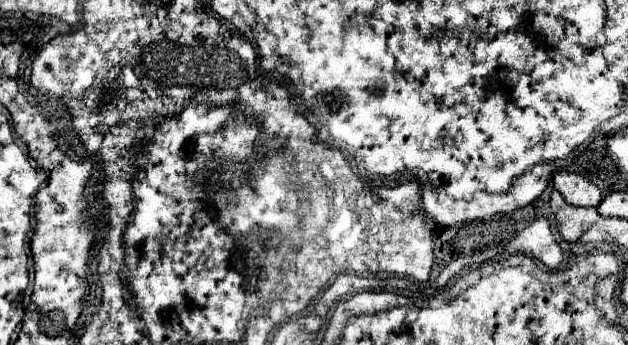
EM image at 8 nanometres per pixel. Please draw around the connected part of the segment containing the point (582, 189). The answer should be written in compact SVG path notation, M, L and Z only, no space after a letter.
M558 173L558 175L552 177L552 185L554 185L556 191L562 193L566 203L576 205L576 207L598 207L600 201L602 201L602 191L594 183L590 183L586 177L578 175L578 173Z

